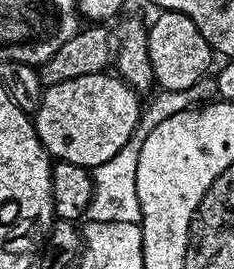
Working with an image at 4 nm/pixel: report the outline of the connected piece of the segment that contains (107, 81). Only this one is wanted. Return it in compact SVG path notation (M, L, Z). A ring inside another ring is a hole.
M109 71L84 74L84 78L68 78L68 82L56 82L43 91L38 108L32 112L34 129L40 142L55 161L72 162L76 166L93 170L119 153L132 138L132 132L136 130L144 107L143 101L138 100L141 100L139 93L121 76Z

